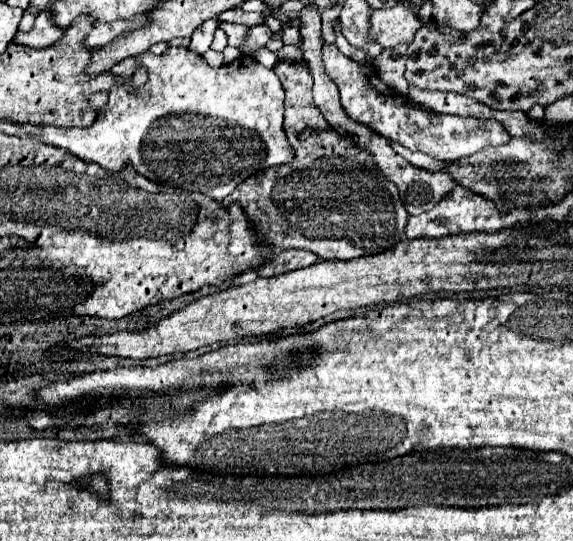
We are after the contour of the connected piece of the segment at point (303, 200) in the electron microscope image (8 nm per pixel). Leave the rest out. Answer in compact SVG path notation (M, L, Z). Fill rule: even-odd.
M279 60L273 66L273 72L277 74L277 78L285 88L283 128L293 146L295 158L289 164L265 168L249 176L223 200L223 206L229 206L233 202L243 206L249 222L263 238L267 238L269 246L275 252L301 248L317 254L321 260L351 260L393 248L403 238L409 216L405 206L401 204L397 186L385 176L381 176L377 164L355 146L351 136L343 136L335 132L329 126L329 122L321 116L321 110L315 106L311 94L313 76L303 60L301 62Z

